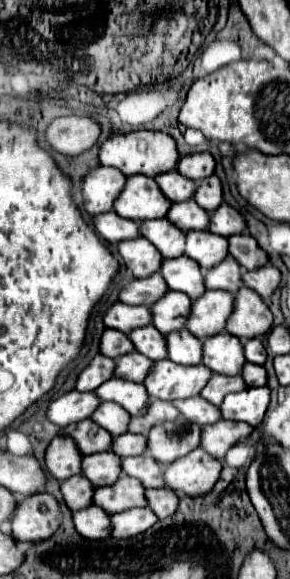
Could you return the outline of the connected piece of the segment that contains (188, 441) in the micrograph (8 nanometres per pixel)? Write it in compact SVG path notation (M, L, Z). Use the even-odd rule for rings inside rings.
M180 416L176 422L164 422L148 432L148 452L162 464L168 466L176 458L196 450L200 446L200 426L186 422ZM186 426L186 430L184 430Z

